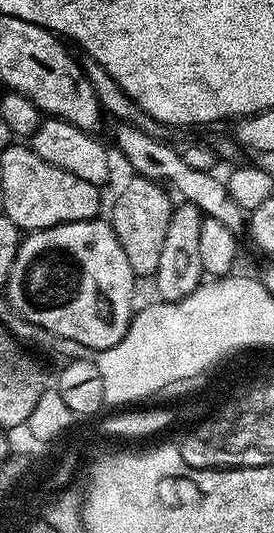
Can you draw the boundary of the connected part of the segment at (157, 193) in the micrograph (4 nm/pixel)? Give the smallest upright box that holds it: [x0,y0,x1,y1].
[112,177,174,278]

